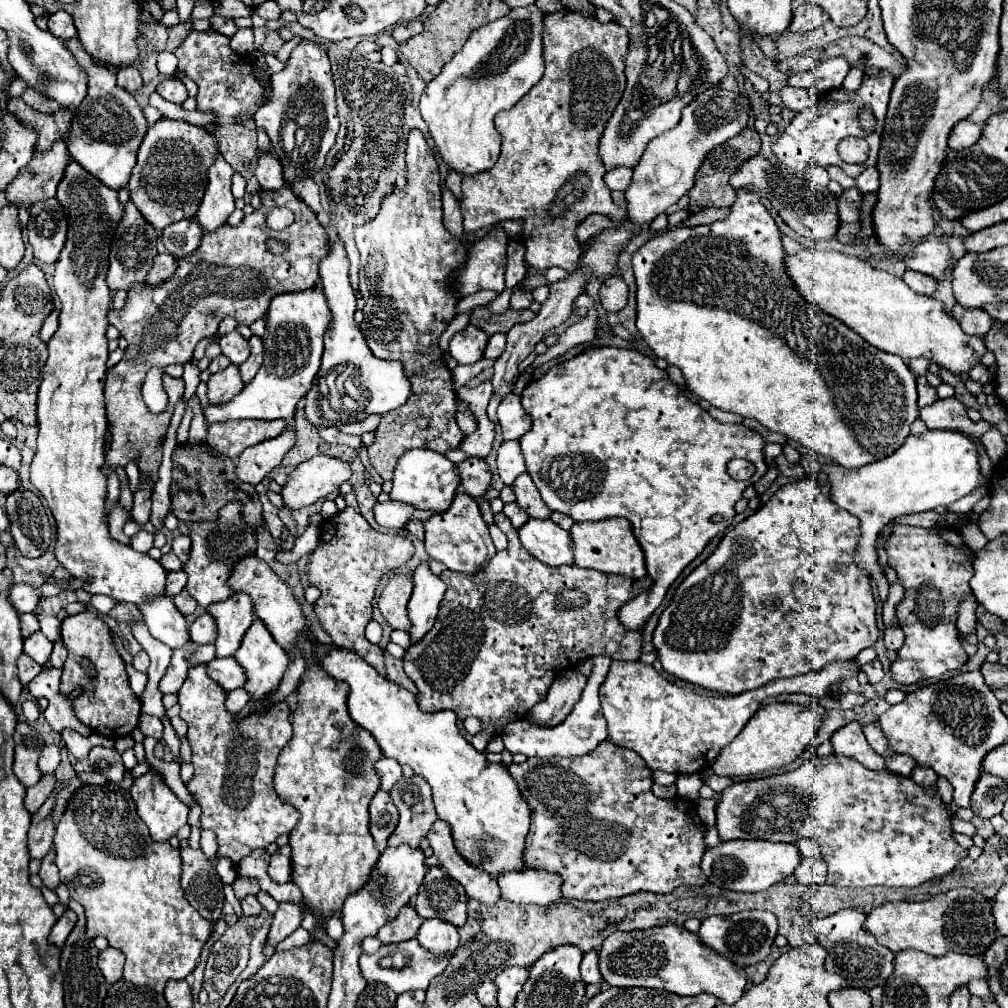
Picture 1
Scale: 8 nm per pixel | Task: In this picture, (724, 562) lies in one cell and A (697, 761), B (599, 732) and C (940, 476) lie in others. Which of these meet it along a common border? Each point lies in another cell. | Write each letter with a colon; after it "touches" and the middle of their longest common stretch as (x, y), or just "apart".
A: touches (778, 678)
B: apart
C: touches (859, 529)

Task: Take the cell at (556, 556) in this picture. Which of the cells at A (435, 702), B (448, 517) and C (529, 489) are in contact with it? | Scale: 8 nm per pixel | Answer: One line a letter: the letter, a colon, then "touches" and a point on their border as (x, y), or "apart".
A: touches (536, 557)
B: apart
C: touches (540, 518)

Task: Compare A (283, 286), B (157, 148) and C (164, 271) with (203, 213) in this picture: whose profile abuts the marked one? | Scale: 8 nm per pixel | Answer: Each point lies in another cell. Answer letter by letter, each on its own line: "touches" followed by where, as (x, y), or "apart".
A: touches (217, 230)
B: touches (206, 185)
C: apart

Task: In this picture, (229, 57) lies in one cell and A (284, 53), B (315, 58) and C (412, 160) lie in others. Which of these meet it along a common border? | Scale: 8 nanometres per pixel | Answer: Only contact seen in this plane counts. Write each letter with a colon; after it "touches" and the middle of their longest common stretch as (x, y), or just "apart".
A: apart
B: touches (265, 102)
C: apart

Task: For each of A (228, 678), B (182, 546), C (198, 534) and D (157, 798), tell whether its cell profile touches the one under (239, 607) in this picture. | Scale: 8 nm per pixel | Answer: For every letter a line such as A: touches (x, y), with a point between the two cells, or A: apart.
A: touches (224, 656)
B: apart
C: touches (221, 600)
D: apart

